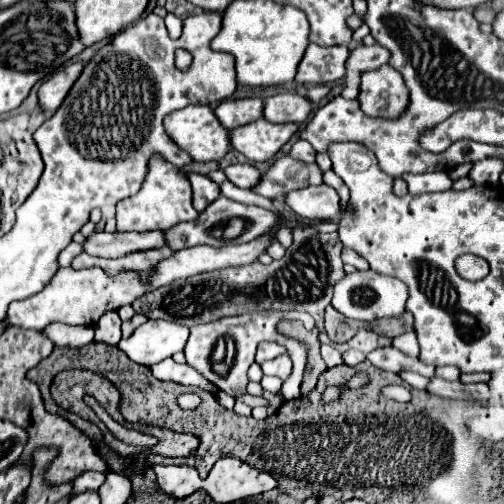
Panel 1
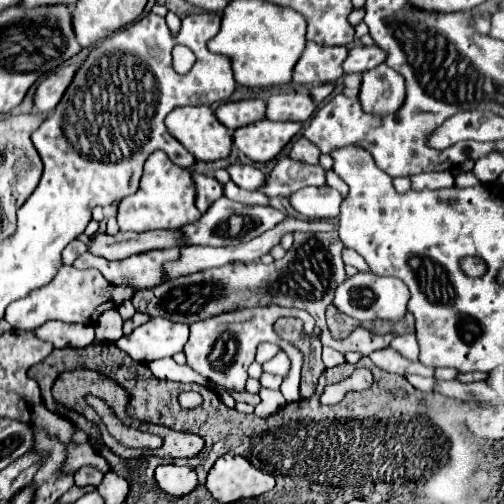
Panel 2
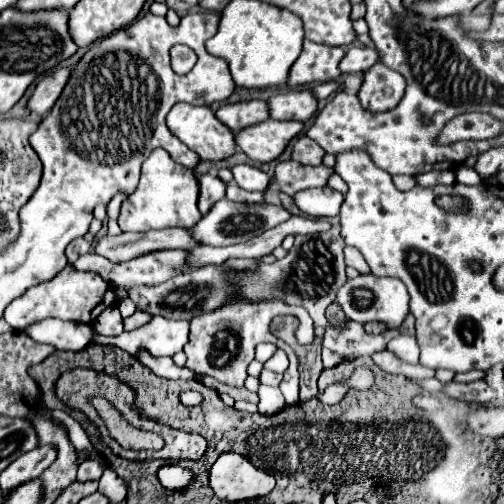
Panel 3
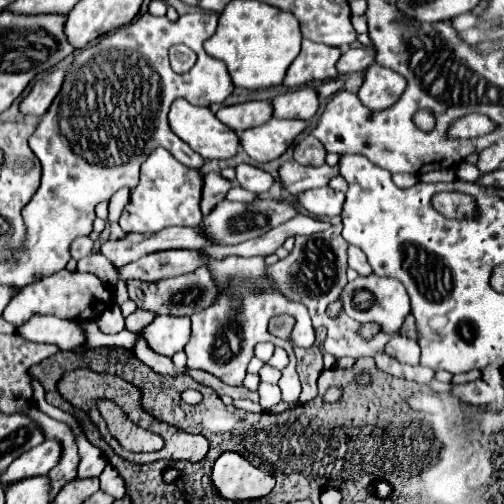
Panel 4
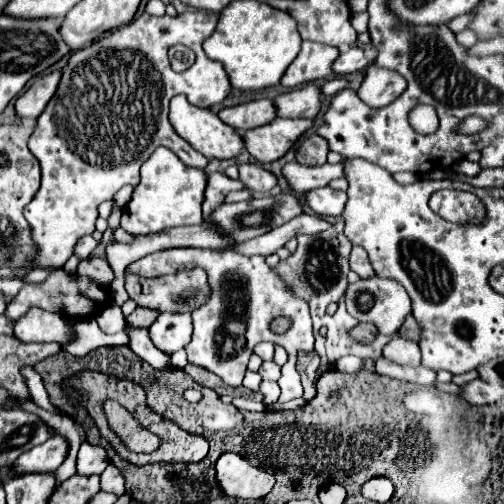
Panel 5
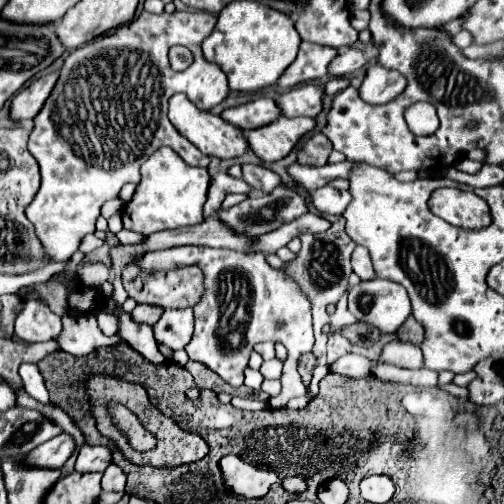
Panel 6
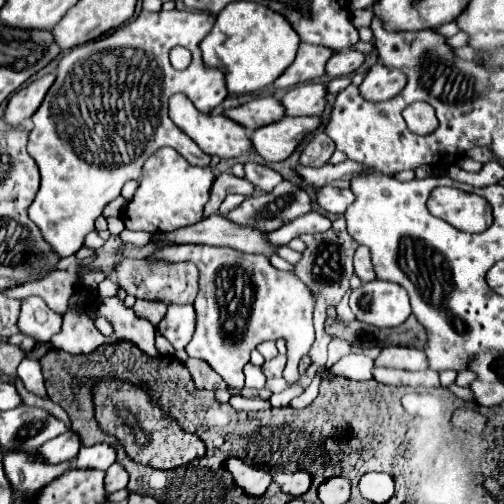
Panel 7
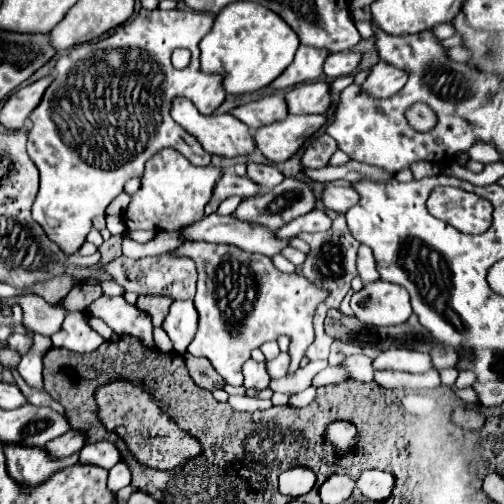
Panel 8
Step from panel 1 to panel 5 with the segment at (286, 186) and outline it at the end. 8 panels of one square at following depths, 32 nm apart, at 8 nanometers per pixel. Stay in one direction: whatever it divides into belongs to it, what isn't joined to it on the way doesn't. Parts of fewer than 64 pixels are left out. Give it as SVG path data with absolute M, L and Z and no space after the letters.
M290 162L284 166L284 176L288 178L294 192L310 192L314 188L326 186L334 178L344 178L344 164L324 164L324 166L302 166Z

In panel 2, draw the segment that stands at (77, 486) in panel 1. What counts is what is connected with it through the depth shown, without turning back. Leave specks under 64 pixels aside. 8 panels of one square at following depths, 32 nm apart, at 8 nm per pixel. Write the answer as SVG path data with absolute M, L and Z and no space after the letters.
M82 466L78 472L76 472L76 484L78 486L86 486L86 484L94 484L98 486L100 480L102 480L102 472L94 466Z

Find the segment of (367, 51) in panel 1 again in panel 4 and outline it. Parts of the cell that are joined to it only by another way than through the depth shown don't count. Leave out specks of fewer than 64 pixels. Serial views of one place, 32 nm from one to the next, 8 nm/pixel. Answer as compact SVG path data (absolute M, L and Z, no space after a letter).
M348 48L336 62L336 70L340 76L344 76L350 72L366 70L372 62L374 62L374 56L370 56L364 48Z

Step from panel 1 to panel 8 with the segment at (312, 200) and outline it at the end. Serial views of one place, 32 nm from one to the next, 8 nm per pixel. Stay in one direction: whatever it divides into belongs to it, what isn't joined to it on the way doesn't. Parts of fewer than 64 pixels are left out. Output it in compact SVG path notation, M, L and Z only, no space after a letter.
M328 184L326 190L324 190L324 196L322 196L322 204L328 210L342 212L342 214L348 212L348 208L352 208L358 200L360 200L360 196L358 196L358 192L352 186Z

